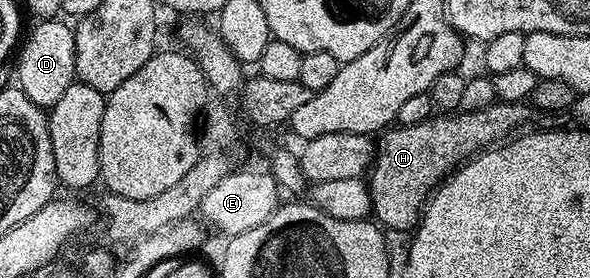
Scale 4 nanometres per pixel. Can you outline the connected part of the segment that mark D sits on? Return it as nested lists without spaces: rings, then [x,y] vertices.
[[[41,19],[29,33],[29,38],[20,46],[17,57],[16,84],[31,99],[31,103],[42,107],[51,107],[59,103],[63,91],[75,83],[75,35],[70,26],[65,26],[61,19]]]

